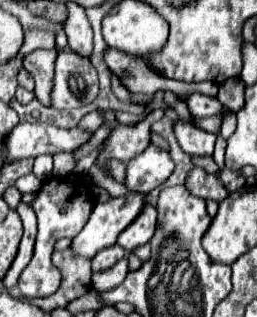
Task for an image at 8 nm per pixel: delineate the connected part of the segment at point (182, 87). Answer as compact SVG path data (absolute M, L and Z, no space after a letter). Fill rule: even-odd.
M106 49L104 51L104 61L106 65L120 77L120 81L132 91L132 93L142 93L142 95L154 95L156 91L174 91L178 95L192 95L192 93L208 93L216 95L218 87L214 83L184 83L184 81L174 81L168 77L160 77L156 73L150 73L150 69L144 65L140 57L120 53L116 49Z

